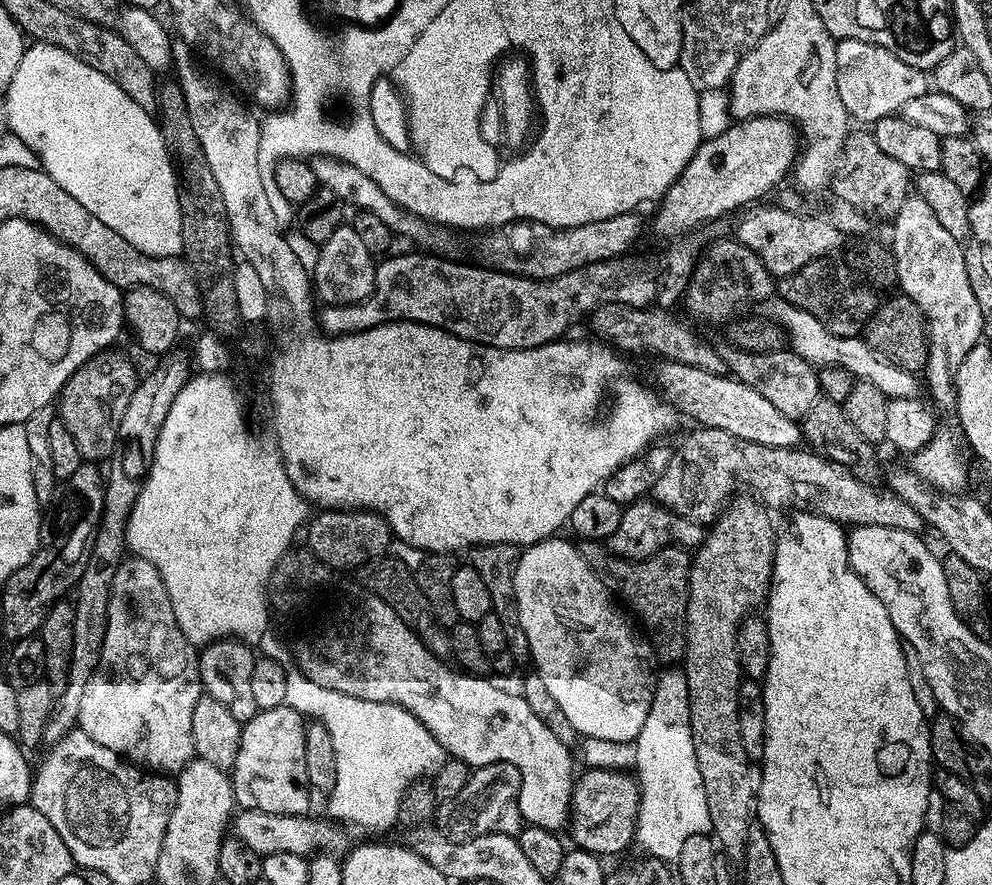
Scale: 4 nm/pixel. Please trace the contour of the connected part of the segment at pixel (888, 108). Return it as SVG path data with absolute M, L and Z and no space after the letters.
M841 40L836 46L836 89L842 98L842 106L846 106L849 117L853 121L861 120L861 125L871 126L876 121L899 113L899 110L912 98L929 91L930 80L925 69L906 66L902 58L890 54L890 50L879 48L877 44L862 42L861 40Z

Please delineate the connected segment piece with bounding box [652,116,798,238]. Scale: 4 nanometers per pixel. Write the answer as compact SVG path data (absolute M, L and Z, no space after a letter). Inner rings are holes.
M754 116L750 120L742 120L733 123L722 134L717 137L710 137L705 139L699 146L694 154L694 158L690 158L690 162L686 162L686 170L682 170L682 174L674 182L674 186L670 186L670 190L659 201L658 207L660 209L656 212L656 217L652 220L652 228L660 236L668 236L667 238L679 238L685 234L691 233L696 230L699 224L708 224L711 220L720 220L727 212L732 212L735 208L739 210L747 209L749 206L755 205L763 198L767 192L772 192L784 180L784 175L793 171L794 165L798 159L798 129L795 124L790 120L785 120L783 116Z

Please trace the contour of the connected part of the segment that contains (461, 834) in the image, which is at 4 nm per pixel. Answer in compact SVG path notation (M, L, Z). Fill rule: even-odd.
M487 764L475 769L469 780L456 798L441 803L436 809L434 827L450 842L470 842L470 838L485 836L489 832L497 831L504 820L504 814L511 810L520 798L520 771L512 764Z

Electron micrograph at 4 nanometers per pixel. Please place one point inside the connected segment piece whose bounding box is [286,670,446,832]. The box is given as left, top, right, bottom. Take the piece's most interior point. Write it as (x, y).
(382, 750)

